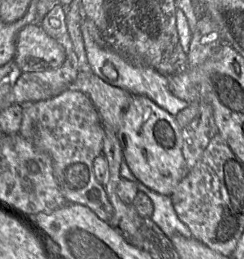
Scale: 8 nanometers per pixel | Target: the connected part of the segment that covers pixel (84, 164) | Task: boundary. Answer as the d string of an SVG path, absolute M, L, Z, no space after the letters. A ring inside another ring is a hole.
M66 90L51 99L21 105L23 116L19 134L51 156L54 176L63 196L69 203L88 207L109 223L113 207L93 169L94 159L102 154L105 128L89 96L81 91Z

